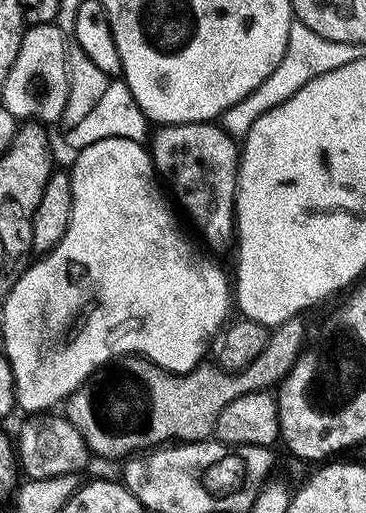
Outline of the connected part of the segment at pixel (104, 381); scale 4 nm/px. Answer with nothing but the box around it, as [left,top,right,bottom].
[66,317,308,461]

